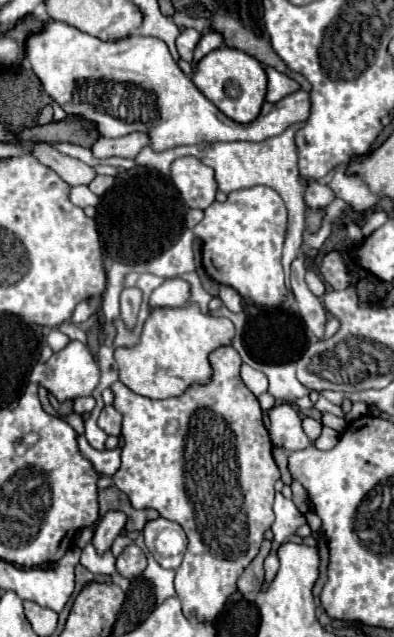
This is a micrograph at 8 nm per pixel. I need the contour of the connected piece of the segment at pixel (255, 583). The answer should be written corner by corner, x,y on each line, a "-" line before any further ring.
268,539
262,541
262,547
260,547
260,553
254,557
254,561
244,569
242,577
238,579
238,591
242,595
248,595
248,593
258,593
262,583
264,583
264,569
262,569
262,563
266,559
266,555
270,553
270,547
272,543

